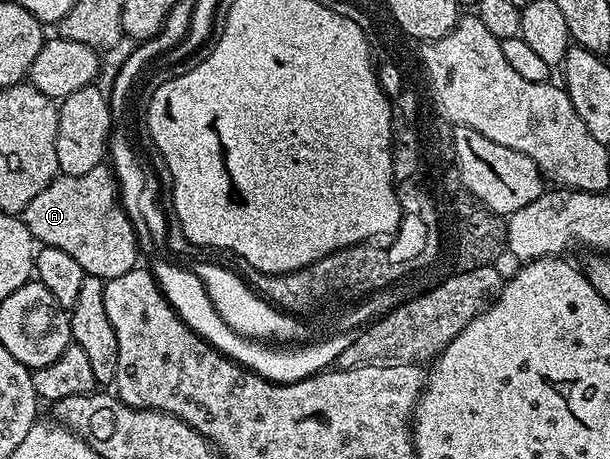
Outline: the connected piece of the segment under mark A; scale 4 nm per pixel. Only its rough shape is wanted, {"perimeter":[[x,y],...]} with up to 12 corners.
{"perimeter":[[106,163],[23,208],[32,240],[105,282],[141,255]]}

